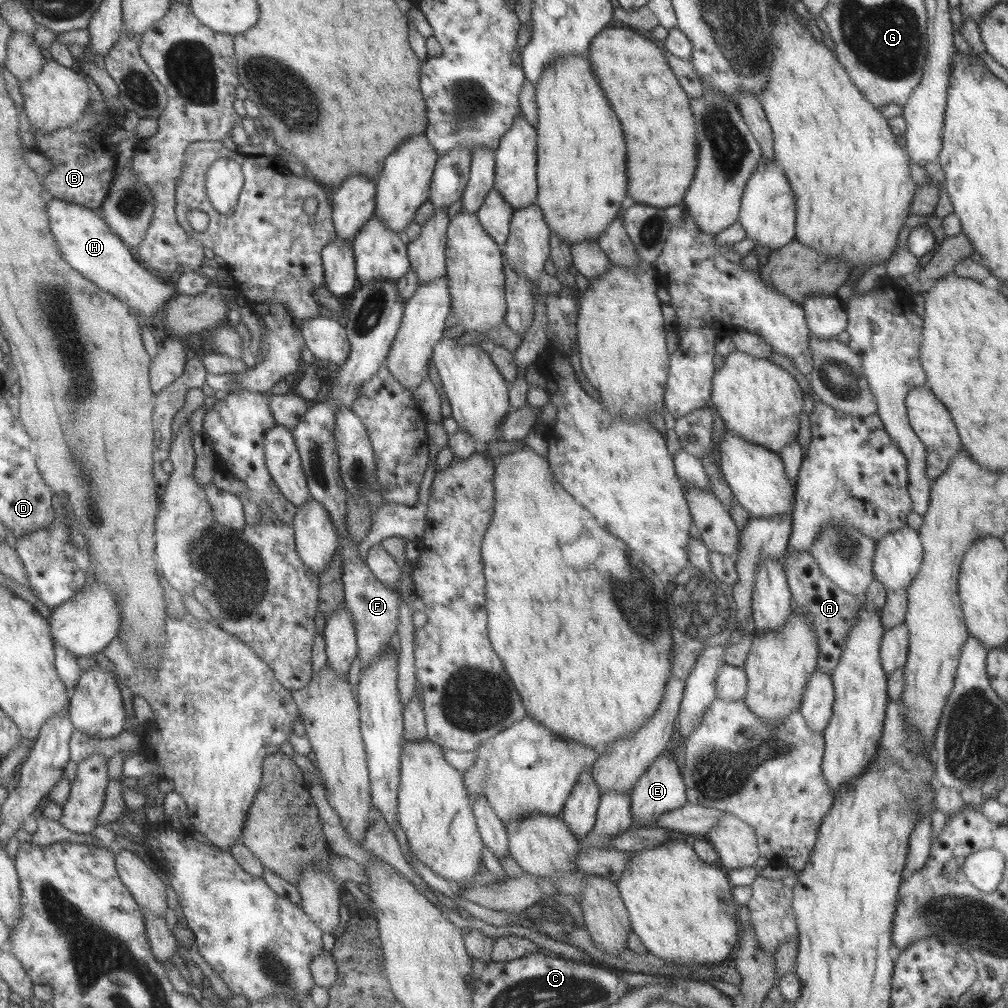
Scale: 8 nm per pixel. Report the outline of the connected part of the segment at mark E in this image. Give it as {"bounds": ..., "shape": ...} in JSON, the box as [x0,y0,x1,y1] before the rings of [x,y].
{"bounds":[630,748,686,827],"shape":[[[666,748],[653,761],[635,783],[634,789],[630,792],[630,815],[633,827],[649,827],[658,816],[664,812],[681,808],[686,803],[685,785],[682,774],[675,765],[675,757]]]}

